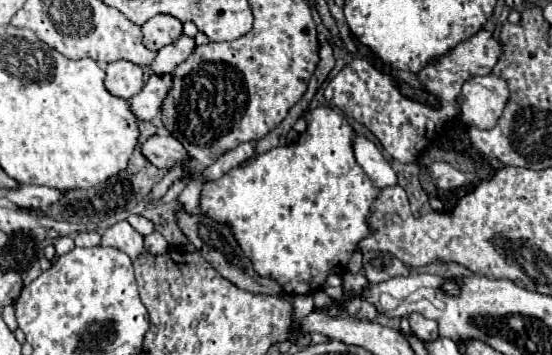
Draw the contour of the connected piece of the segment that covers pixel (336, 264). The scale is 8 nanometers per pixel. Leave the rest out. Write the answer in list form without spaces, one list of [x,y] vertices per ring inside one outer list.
[[[321,106],[321,108],[311,110],[311,112],[305,116],[305,120],[307,120],[309,126],[307,126],[307,130],[299,136],[297,144],[293,142],[293,144],[287,144],[287,146],[281,146],[281,148],[273,148],[273,150],[269,150],[269,152],[265,152],[265,154],[259,154],[259,156],[255,156],[255,158],[249,158],[247,162],[243,162],[243,164],[239,164],[237,168],[233,168],[231,172],[227,172],[223,178],[219,178],[219,180],[215,180],[215,182],[207,182],[207,184],[203,186],[203,192],[201,192],[201,210],[203,210],[203,214],[211,216],[213,220],[229,222],[233,234],[235,234],[235,238],[237,238],[237,242],[239,242],[239,246],[243,248],[245,256],[253,262],[253,268],[257,270],[257,274],[263,276],[263,278],[273,278],[273,280],[277,280],[277,282],[283,286],[283,290],[285,290],[287,294],[293,294],[293,296],[295,296],[295,294],[311,294],[311,292],[319,290],[319,288],[325,284],[325,278],[327,278],[331,272],[341,274],[341,272],[347,270],[347,262],[349,262],[351,254],[355,252],[357,242],[369,234],[369,224],[367,224],[369,206],[371,206],[371,202],[379,196],[379,188],[375,188],[375,186],[371,184],[371,180],[367,178],[367,174],[363,172],[363,168],[355,162],[355,154],[353,154],[353,150],[351,150],[351,142],[355,140],[355,130],[353,130],[351,124],[347,122],[347,118],[341,116],[339,112],[335,112],[333,108],[323,108],[323,106]]]

